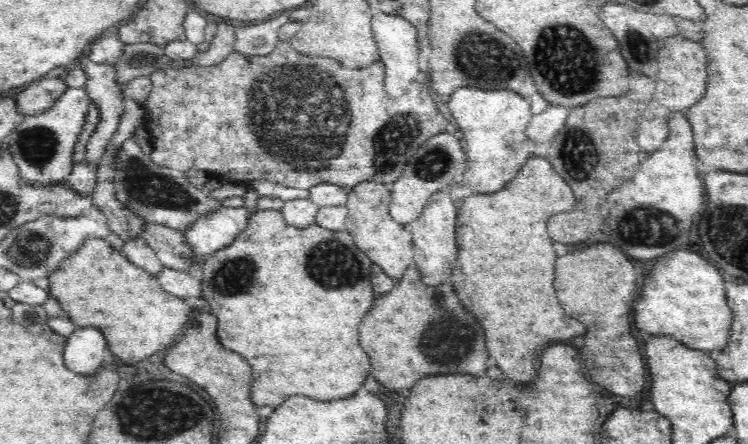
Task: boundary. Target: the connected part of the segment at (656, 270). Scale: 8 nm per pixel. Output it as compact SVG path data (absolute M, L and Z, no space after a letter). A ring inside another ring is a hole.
M680 250L656 260L642 294L634 304L634 322L650 334L674 336L694 350L722 350L732 330L732 310L726 304L726 288L722 274L696 252Z

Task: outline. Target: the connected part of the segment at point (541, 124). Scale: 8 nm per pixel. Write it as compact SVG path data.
M549 104L550 108L546 108L542 114L536 114L530 122L530 126L526 128L526 132L530 132L530 140L538 140L544 142L544 144L550 143L560 128L566 124L568 115L570 114L571 108L568 106L552 105Z

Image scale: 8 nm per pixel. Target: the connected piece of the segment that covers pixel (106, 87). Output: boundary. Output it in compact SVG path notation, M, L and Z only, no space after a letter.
M87 60L81 67L88 73L85 86L88 97L98 105L101 112L101 122L97 124L96 134L88 141L85 154L85 160L98 165L120 128L121 116L125 114L126 98L123 96L122 85L118 83L118 69L114 65Z

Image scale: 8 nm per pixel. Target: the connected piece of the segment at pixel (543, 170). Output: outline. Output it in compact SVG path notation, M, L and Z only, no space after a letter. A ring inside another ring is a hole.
M534 158L530 160L530 164L526 164L526 168L522 168L520 174L506 184L506 188L501 188L494 194L470 196L458 208L456 240L460 252L458 264L452 274L452 282L458 296L464 296L460 298L462 304L466 304L466 308L470 308L470 312L476 312L474 316L482 320L482 326L486 328L486 344L490 356L498 362L498 368L502 368L508 374L508 378L516 382L530 382L536 376L534 362L538 346L586 334L584 324L572 320L568 314L562 314L554 290L556 252L550 246L552 244L550 236L546 234L546 222L550 216L558 212L568 212L578 204L572 188L564 182L562 176L558 176L558 172L554 172L554 166L544 158Z

